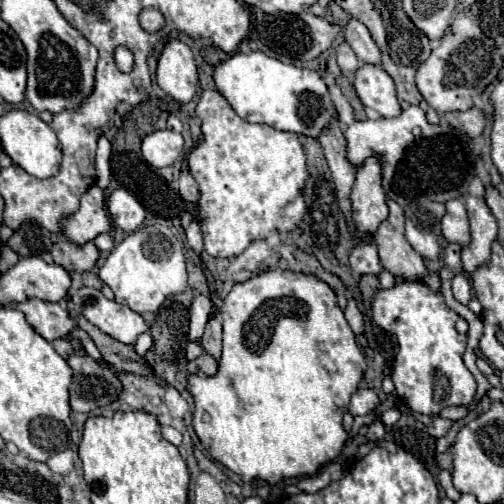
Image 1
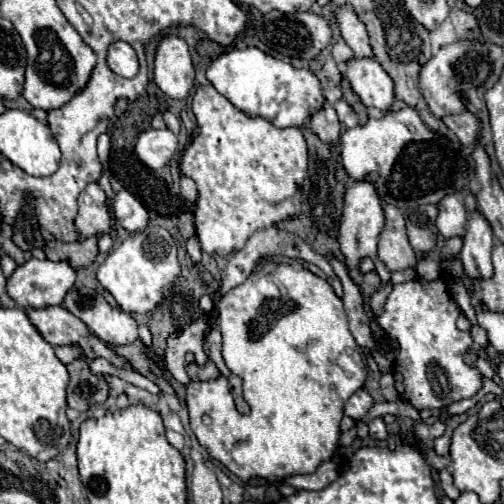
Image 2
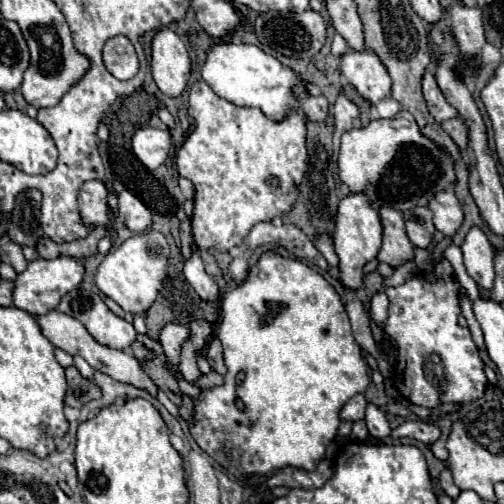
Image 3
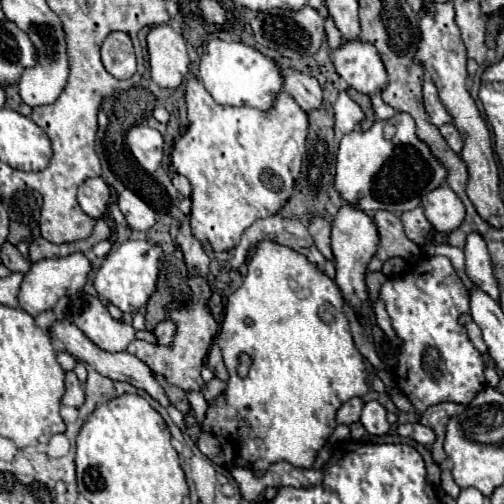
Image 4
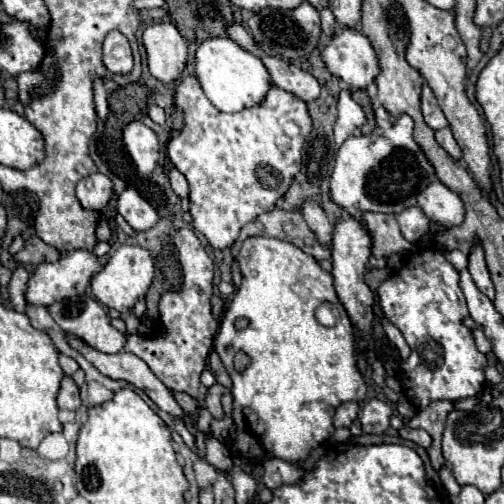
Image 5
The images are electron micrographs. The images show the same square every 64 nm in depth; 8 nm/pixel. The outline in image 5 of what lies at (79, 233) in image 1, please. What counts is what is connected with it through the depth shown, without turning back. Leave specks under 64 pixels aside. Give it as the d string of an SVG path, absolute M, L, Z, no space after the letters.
M96 172L82 178L76 186L76 196L80 204L92 212L100 212L106 208L112 196L112 182L108 176Z

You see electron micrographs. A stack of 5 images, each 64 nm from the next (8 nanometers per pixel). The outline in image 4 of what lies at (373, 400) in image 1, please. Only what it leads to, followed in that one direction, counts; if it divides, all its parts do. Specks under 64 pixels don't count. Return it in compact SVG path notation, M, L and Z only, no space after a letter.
M352 398L352 400L344 402L344 404L342 404L342 408L338 410L336 422L338 422L338 424L348 424L348 426L350 426L350 424L354 424L354 422L358 422L358 420L360 420L362 406L364 406L362 398Z

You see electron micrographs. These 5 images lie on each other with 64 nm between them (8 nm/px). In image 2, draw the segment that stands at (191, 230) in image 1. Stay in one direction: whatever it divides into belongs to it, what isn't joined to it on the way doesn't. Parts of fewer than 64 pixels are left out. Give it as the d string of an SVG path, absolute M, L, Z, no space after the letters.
M195 234L187 240L186 249L195 263L201 260L202 250L201 250L200 242Z

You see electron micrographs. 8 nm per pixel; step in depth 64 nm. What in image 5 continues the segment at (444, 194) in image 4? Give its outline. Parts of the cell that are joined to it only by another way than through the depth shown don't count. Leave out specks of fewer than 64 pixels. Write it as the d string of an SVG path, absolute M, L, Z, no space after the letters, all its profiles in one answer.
M432 182L418 196L418 206L438 226L452 228L464 220L464 202L456 192L446 188L442 182Z

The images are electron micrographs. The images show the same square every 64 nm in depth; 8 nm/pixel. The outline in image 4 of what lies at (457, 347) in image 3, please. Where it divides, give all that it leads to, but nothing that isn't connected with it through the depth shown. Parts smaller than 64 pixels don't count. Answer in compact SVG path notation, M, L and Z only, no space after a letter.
M432 256L426 260L420 260L416 268L400 278L388 278L382 284L380 298L386 302L386 312L390 314L392 328L396 336L402 340L400 356L396 376L399 380L398 387L406 395L408 400L416 406L418 412L424 412L426 408L440 404L440 402L456 402L456 404L468 404L474 400L474 396L484 390L486 378L484 378L484 360L480 352L472 346L466 328L458 324L460 314L468 312L470 294L458 274L454 272L452 264L444 256Z

